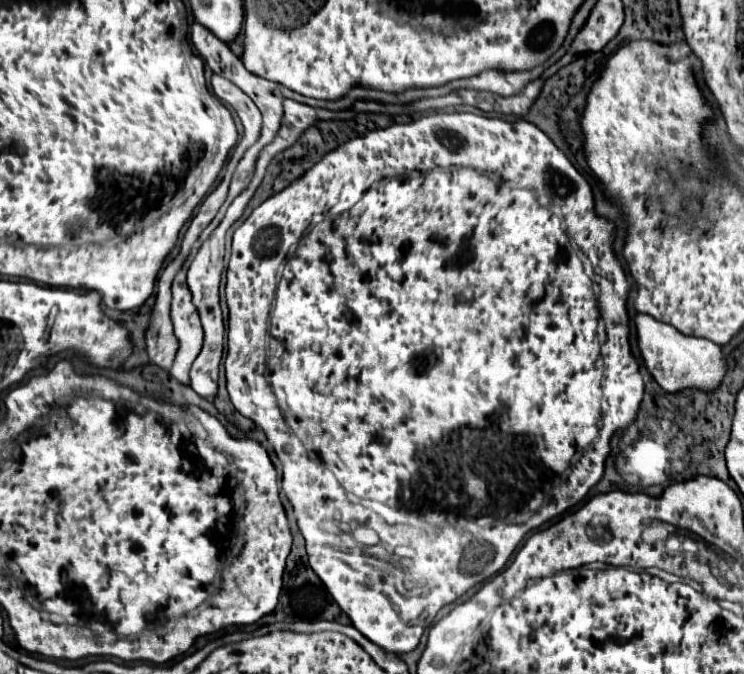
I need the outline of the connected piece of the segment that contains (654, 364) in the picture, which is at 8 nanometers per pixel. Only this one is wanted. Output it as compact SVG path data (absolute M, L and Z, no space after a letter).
M639 314L635 318L635 324L645 366L649 368L649 372L663 390L667 392L679 392L683 388L713 390L719 386L721 378L725 376L725 358L721 354L721 346L707 338L683 336L671 324L663 324L649 314Z

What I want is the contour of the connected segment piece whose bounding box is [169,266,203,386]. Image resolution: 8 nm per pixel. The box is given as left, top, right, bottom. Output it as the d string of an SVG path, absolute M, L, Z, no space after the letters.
M185 266L177 272L177 276L173 280L171 318L173 318L173 326L175 326L175 336L179 340L179 352L175 356L175 364L169 374L179 384L189 386L191 364L195 362L195 356L201 352L201 346L203 346L203 326L201 326L199 312L191 300Z

